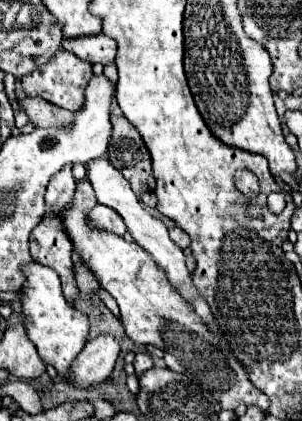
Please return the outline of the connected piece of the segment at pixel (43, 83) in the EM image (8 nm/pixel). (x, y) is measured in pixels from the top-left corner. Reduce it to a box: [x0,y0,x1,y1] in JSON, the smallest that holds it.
[21,49,93,111]

